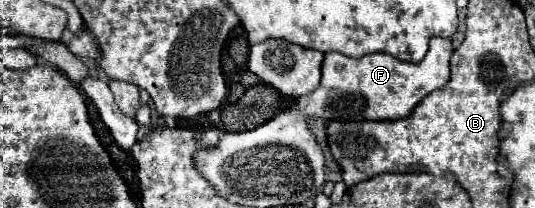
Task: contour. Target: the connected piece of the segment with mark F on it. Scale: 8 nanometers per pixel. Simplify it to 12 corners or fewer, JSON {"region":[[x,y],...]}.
{"region":[[452,39],[420,63],[326,53],[298,113],[322,121],[408,117],[448,83]]}

